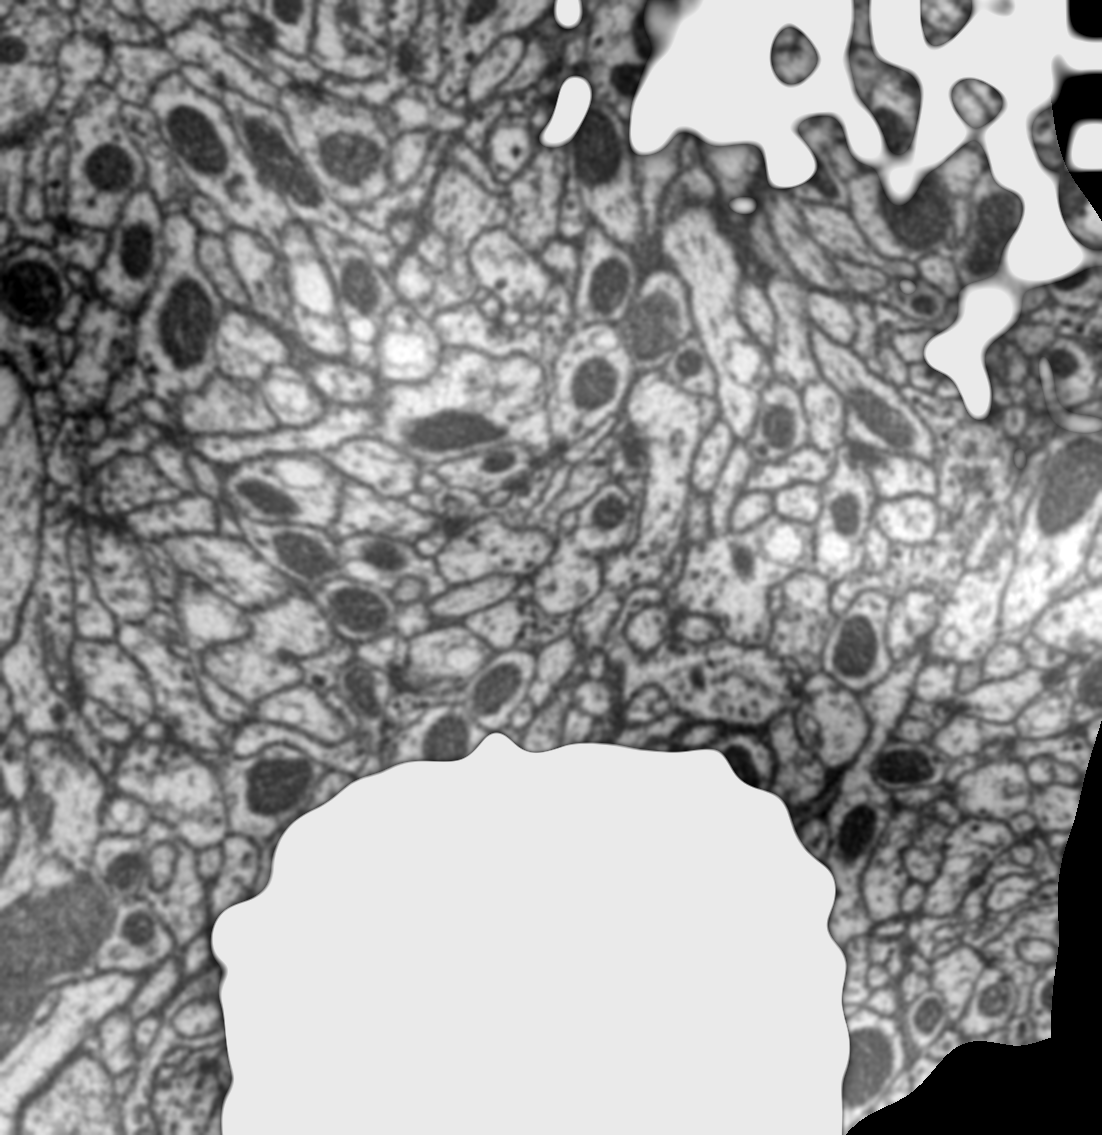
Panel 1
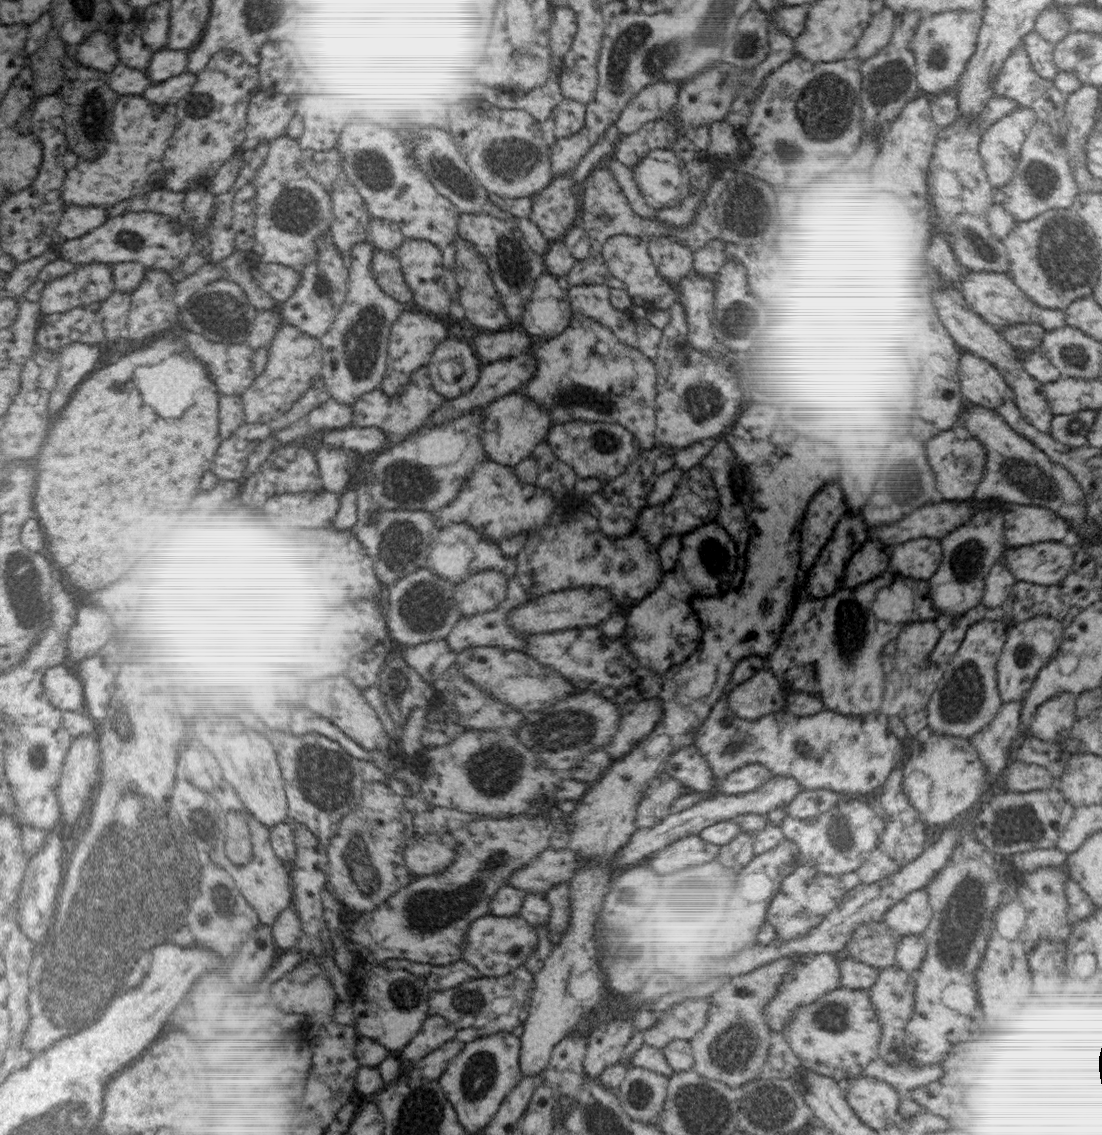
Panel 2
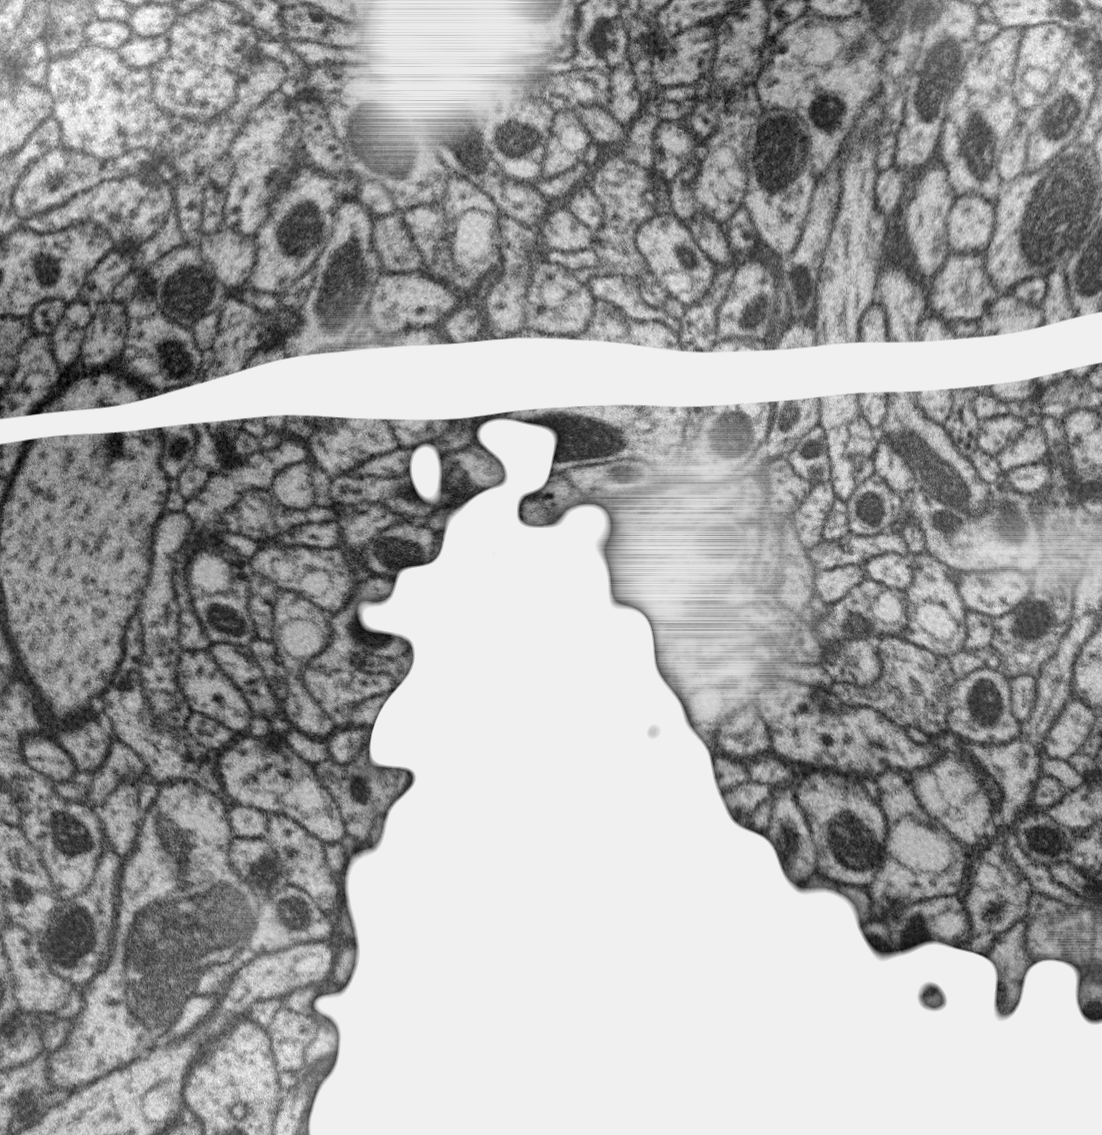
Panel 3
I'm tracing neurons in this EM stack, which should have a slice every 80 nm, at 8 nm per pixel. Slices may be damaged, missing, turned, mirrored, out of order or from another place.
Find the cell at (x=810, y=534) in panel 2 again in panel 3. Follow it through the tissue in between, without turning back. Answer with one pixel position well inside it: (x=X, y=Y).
(x=808, y=518)

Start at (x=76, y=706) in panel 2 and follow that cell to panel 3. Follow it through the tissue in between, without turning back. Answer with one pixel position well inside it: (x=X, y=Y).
(x=43, y=756)

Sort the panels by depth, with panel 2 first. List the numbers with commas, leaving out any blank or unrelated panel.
2, 1, 3

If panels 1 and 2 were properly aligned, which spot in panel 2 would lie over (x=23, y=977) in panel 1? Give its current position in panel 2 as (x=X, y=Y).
(x=117, y=932)

